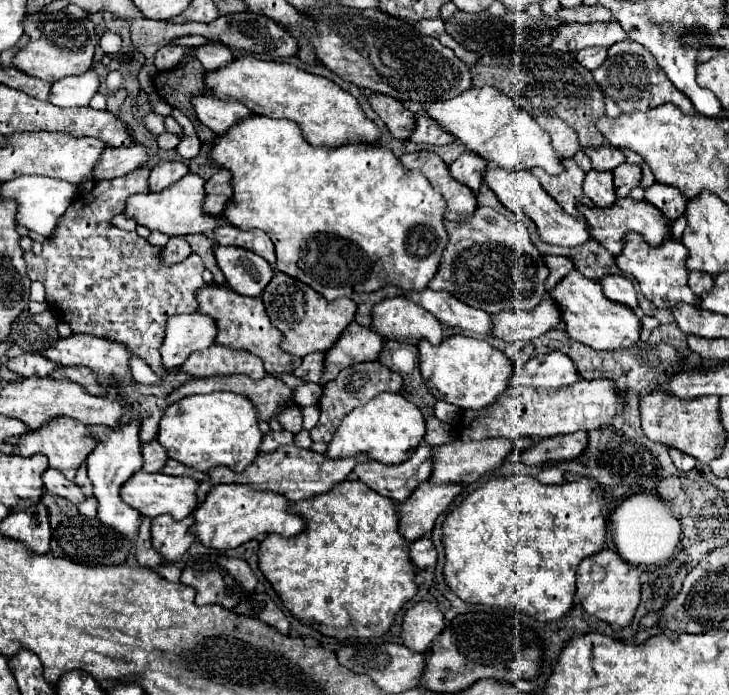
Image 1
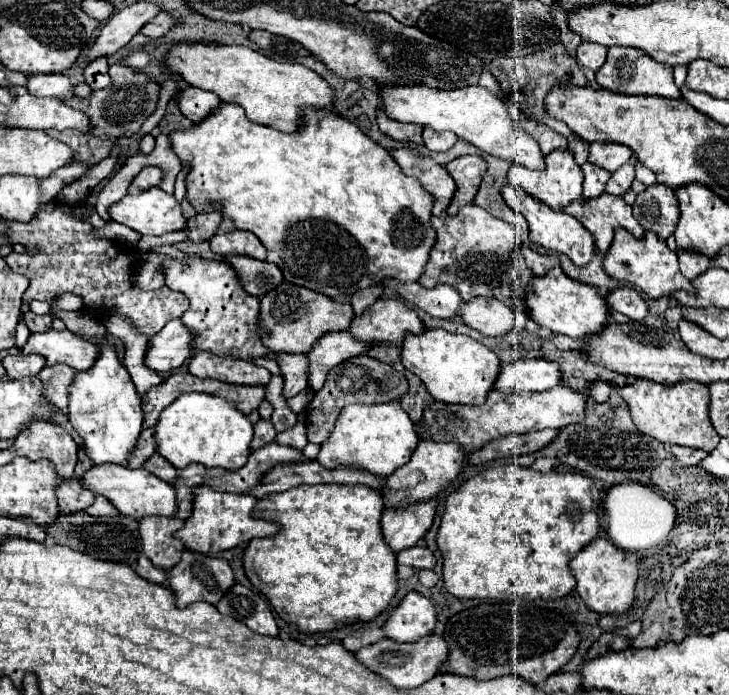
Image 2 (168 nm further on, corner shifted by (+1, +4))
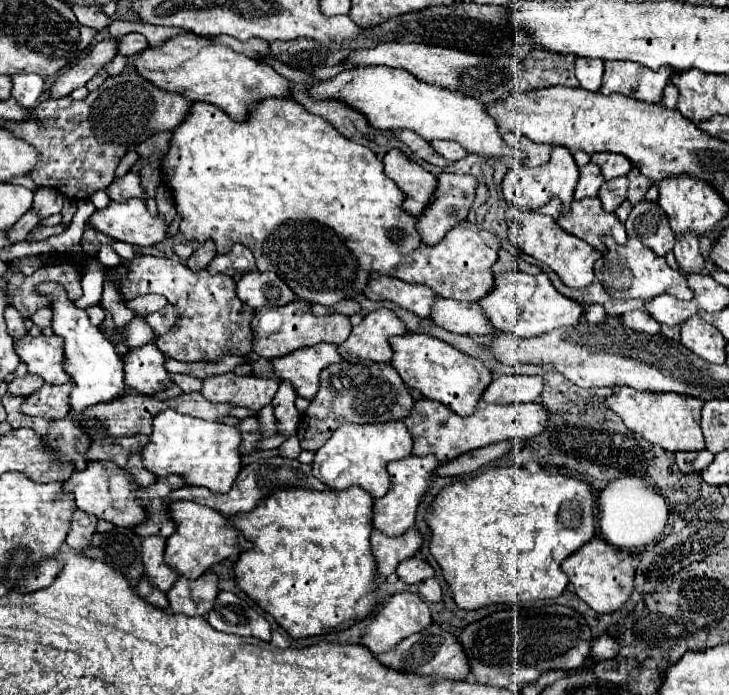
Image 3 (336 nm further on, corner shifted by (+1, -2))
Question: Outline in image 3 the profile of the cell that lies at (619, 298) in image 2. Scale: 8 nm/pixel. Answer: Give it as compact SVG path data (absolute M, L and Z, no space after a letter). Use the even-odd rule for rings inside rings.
M629 311L621 315L621 323L633 331L643 331L643 333L657 333L659 323L647 315L647 311Z

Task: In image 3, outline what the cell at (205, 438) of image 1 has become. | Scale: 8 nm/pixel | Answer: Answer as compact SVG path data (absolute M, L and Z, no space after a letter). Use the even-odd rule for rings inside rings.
M165 409L161 411L161 415L153 419L151 441L141 451L141 459L145 467L159 477L175 473L185 477L189 485L207 487L215 493L225 493L229 491L229 487L233 485L235 477L241 471L239 447L241 447L241 431L237 427Z

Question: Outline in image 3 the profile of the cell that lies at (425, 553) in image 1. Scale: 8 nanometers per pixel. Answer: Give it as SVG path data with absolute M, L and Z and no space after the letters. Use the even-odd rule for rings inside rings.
M409 557L409 559L399 563L397 575L405 583L421 583L421 581L433 577L435 571L433 571L433 567L427 561L423 561L419 557Z

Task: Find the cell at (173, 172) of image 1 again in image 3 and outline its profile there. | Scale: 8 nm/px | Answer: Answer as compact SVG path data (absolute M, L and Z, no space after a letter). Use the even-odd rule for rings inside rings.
M129 171L125 177L115 179L109 185L111 201L127 201L129 197L143 197L143 195L145 195L145 189L141 185L139 173L135 173L135 171Z

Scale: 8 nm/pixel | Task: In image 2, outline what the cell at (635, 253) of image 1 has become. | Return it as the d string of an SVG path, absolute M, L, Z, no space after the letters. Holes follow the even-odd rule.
M617 229L613 243L603 259L603 269L609 273L611 279L617 279L623 285L633 285L635 289L641 289L647 297L667 297L677 289L691 289L691 283L681 275L677 265L677 253L671 251L665 241L657 241L655 233L645 233L643 239L635 239L629 231Z

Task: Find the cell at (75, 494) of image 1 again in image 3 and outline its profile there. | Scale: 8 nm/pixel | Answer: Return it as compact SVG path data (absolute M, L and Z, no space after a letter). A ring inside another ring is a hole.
M81 509L73 511L73 519L71 519L71 529L67 533L67 545L75 551L81 551L83 547L89 545L91 535L95 533L95 525L97 525L97 517L89 515Z

